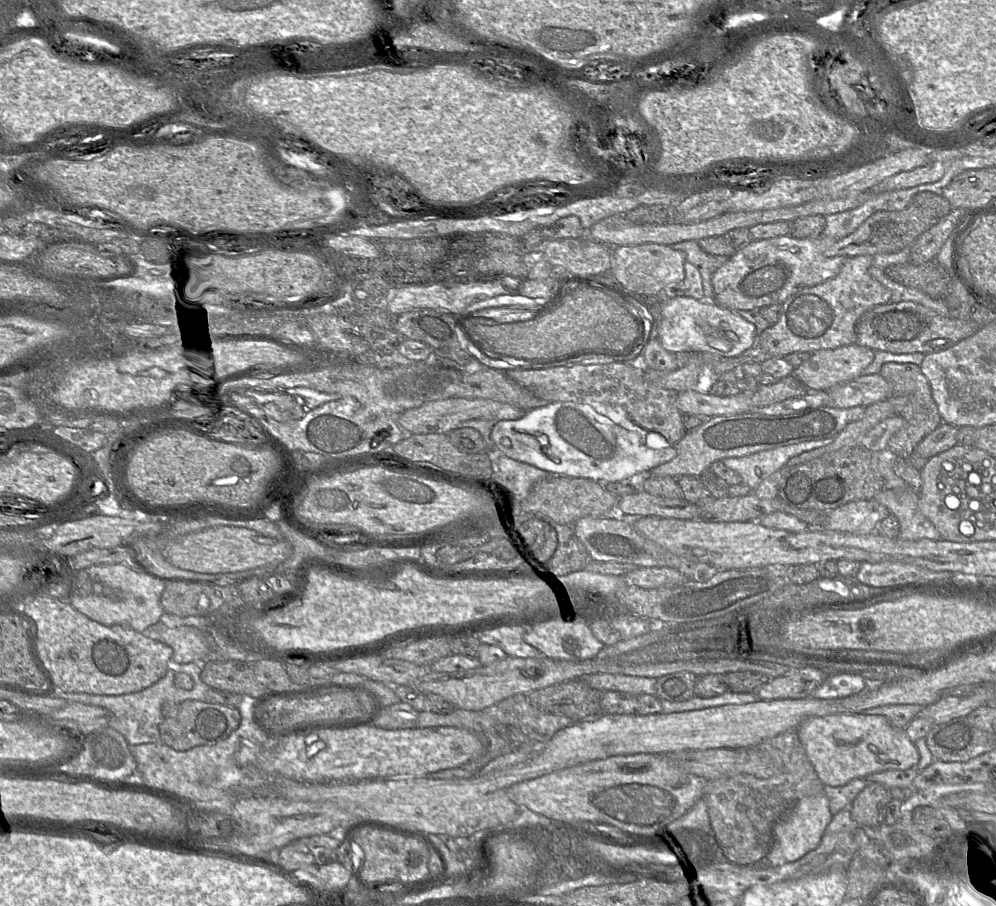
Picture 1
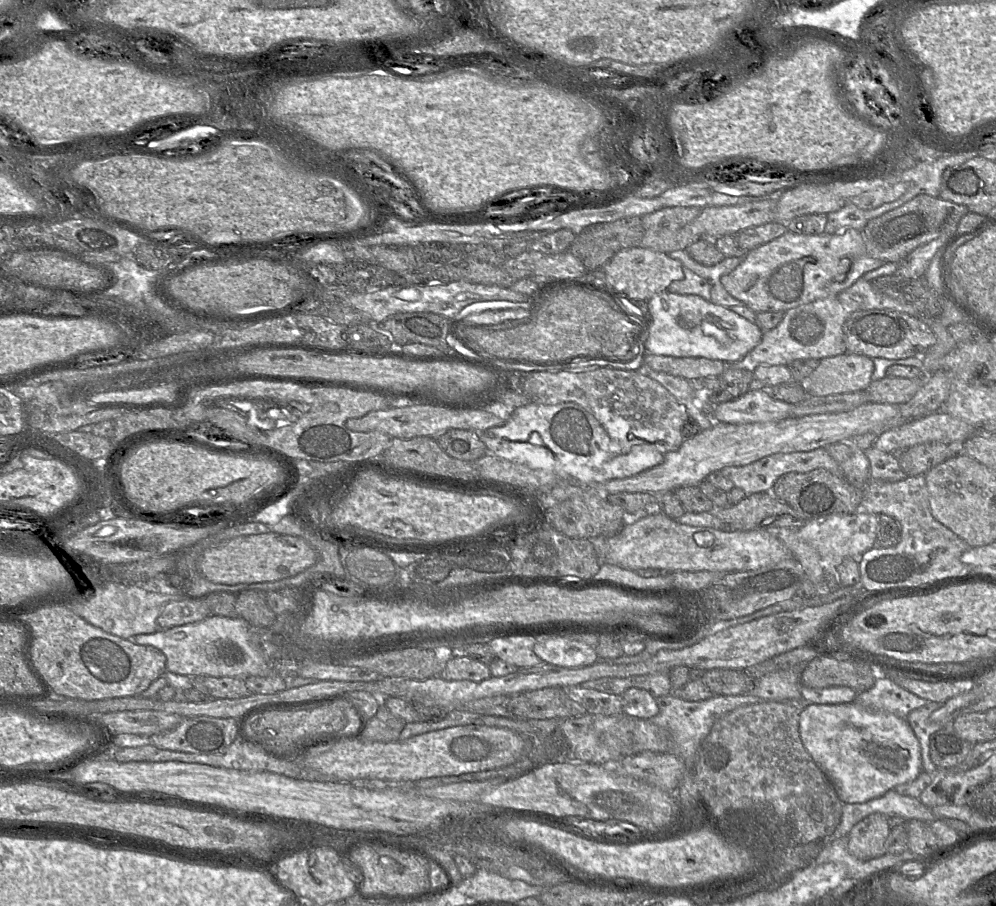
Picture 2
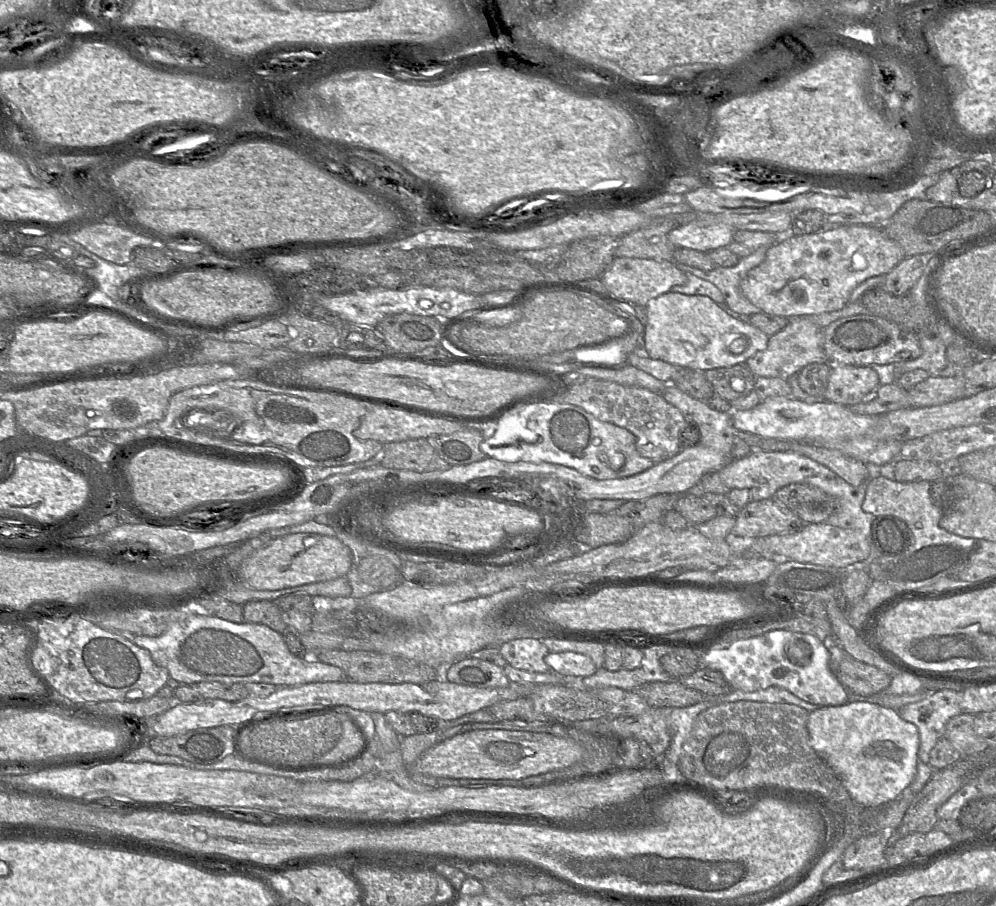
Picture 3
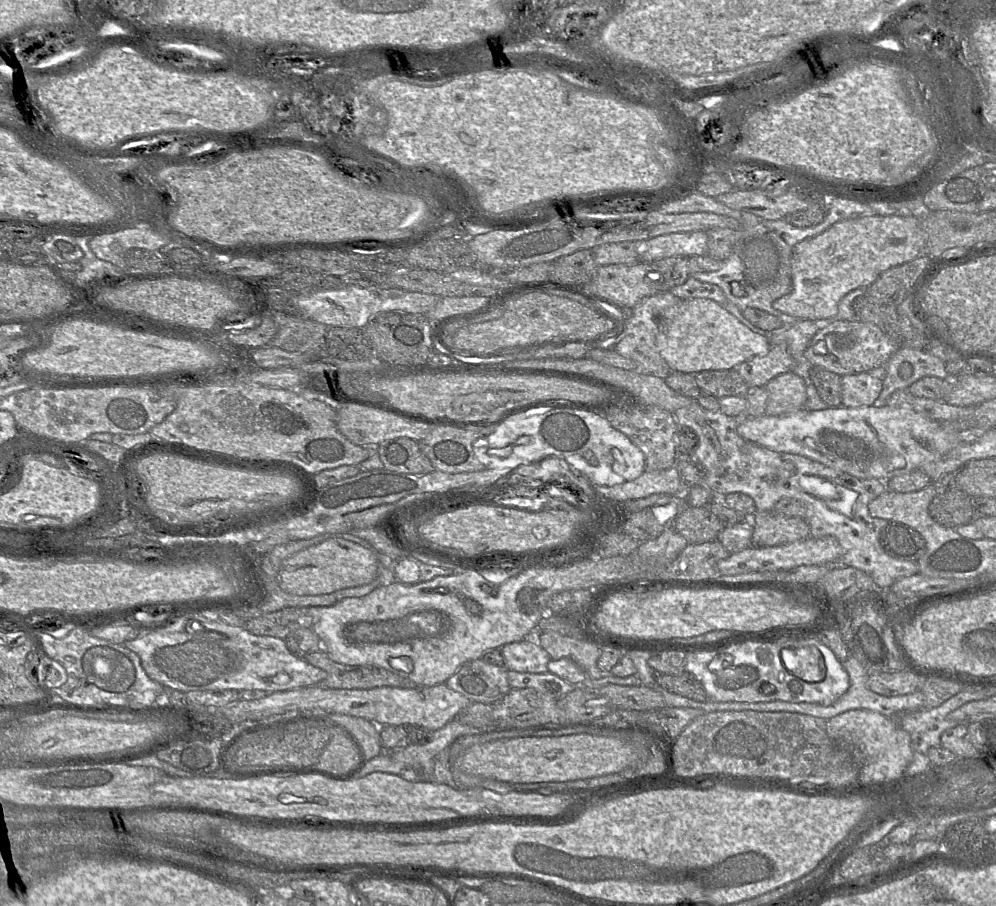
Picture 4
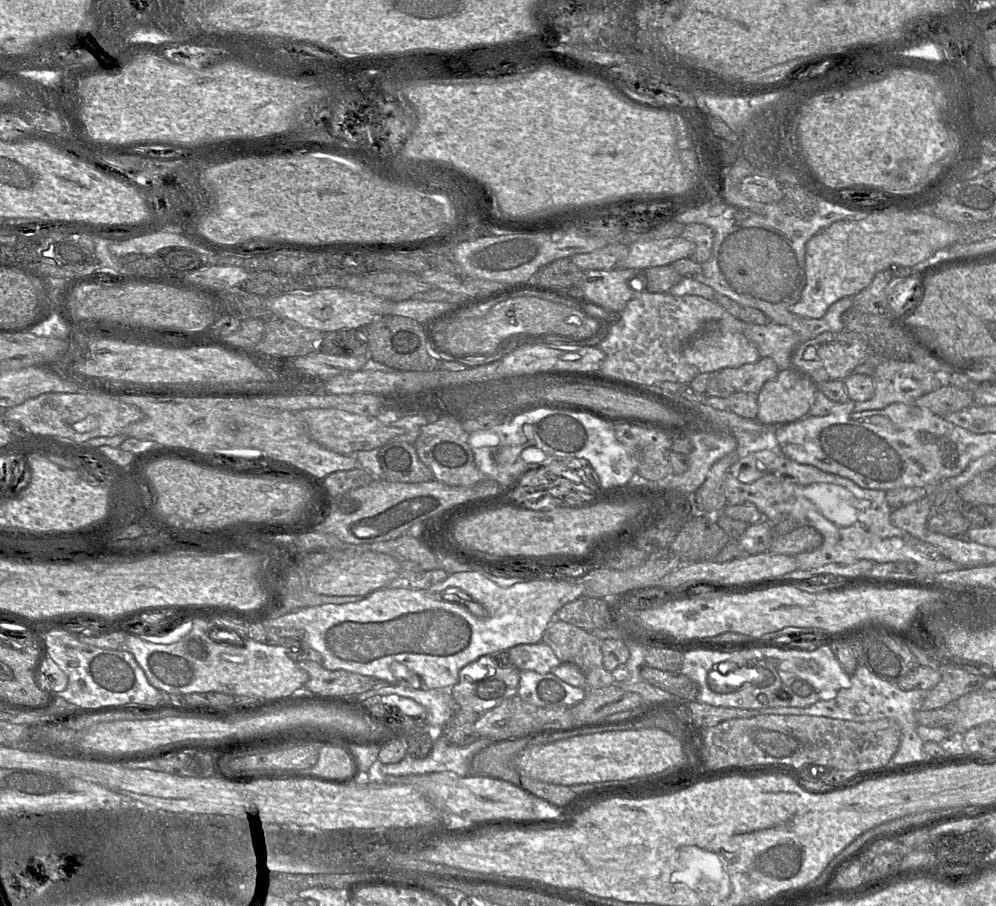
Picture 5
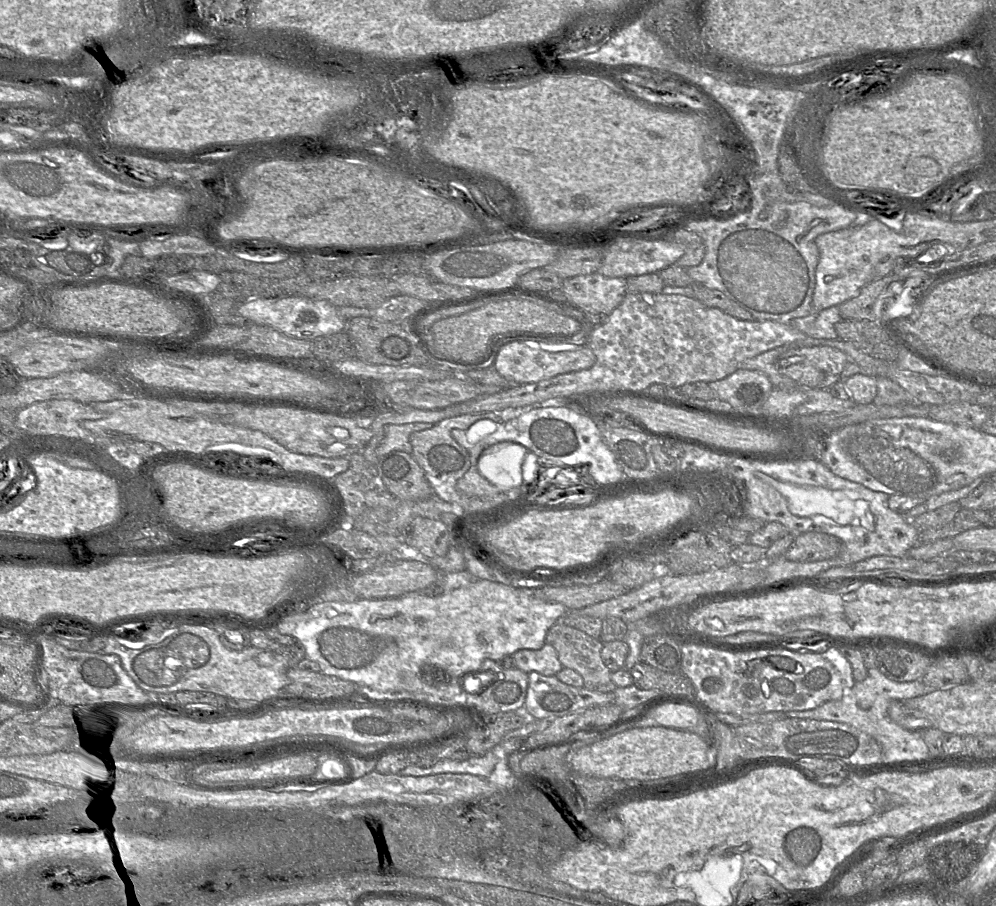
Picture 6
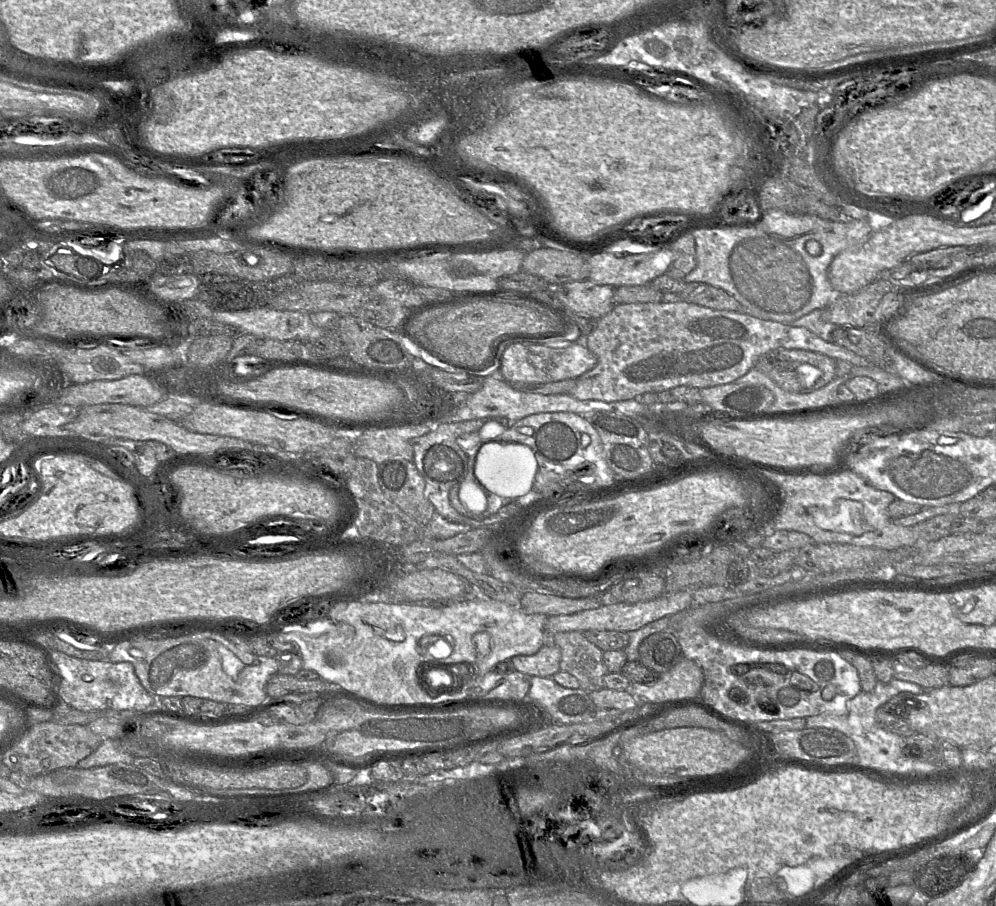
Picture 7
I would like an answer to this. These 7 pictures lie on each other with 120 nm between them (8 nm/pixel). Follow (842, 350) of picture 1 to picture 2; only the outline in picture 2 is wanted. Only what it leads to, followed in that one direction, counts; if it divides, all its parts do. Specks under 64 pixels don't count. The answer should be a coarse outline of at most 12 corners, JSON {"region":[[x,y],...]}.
{"region":[[845,352],[821,359],[800,384],[807,396],[865,391],[870,357]]}

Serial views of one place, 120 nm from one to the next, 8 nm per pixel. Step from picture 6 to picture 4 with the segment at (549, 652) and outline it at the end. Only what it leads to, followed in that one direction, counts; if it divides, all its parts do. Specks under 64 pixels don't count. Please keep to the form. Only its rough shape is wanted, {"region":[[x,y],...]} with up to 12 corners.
{"region":[[533,641],[505,644],[507,669],[546,673],[550,655]]}

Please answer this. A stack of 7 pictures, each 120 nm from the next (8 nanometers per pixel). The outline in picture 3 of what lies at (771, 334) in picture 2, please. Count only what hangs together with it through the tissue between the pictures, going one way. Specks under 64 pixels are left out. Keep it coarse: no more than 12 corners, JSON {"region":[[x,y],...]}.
{"region":[[788,318],[745,363],[756,377],[788,380],[829,363],[823,330]]}

